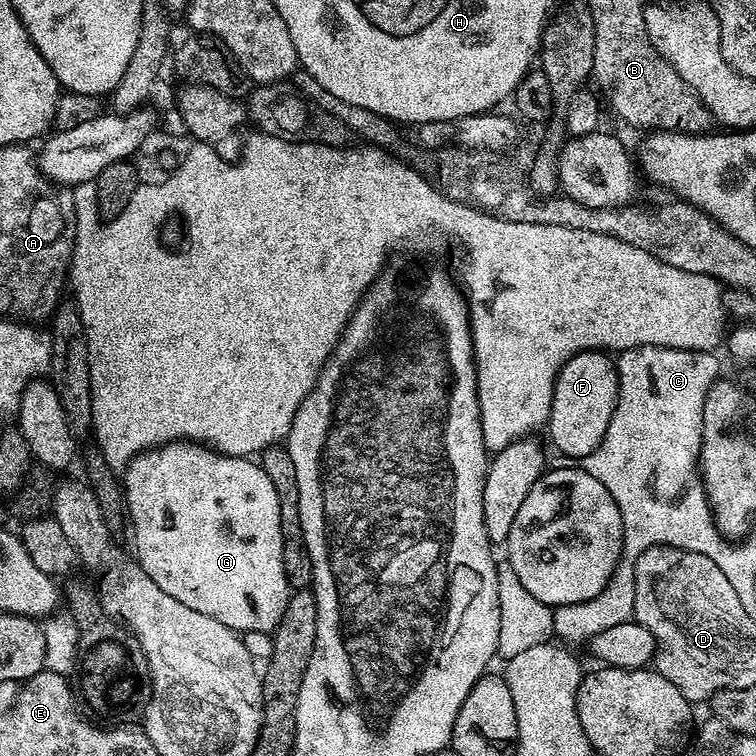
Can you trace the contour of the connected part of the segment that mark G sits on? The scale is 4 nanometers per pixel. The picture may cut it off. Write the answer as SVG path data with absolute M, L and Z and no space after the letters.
M173 442L150 448L147 452L139 452L128 463L122 476L124 476L124 500L128 503L128 516L132 519L132 532L136 535L134 558L140 564L140 569L150 578L154 578L158 590L166 590L170 598L190 606L190 610L198 610L198 614L206 614L222 622L222 626L230 626L230 630L235 632L241 634L250 630L275 632L278 622L282 622L282 614L286 614L290 589L282 558L282 522L278 510L278 493L274 490L274 482L266 478L259 463L255 459L243 456L224 456L211 447L195 442Z

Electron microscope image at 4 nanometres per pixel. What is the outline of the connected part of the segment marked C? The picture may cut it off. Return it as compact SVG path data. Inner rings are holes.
M638 346L628 348L615 357L614 363L618 382L620 383L620 397L616 400L616 409L610 418L610 426L596 447L600 451L600 477L598 482L610 490L618 510L622 514L622 522L628 520L708 520L708 508L704 508L704 496L700 496L700 484L696 484L696 472L692 472L692 456L700 452L700 443L704 438L704 403L708 391L713 384L721 379L720 360L716 352L691 352L677 348L663 348L662 346Z

